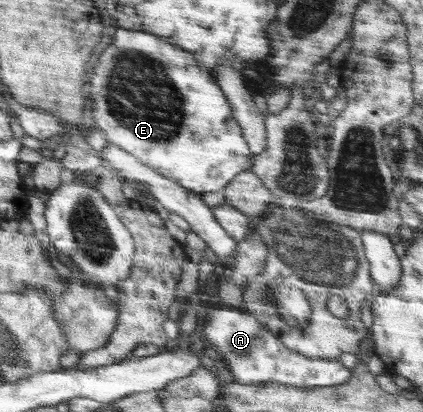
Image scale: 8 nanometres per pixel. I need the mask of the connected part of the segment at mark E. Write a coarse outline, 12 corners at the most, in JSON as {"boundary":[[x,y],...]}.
{"boundary":[[123,28],[91,78],[106,140],[197,195],[254,155],[187,50]]}

